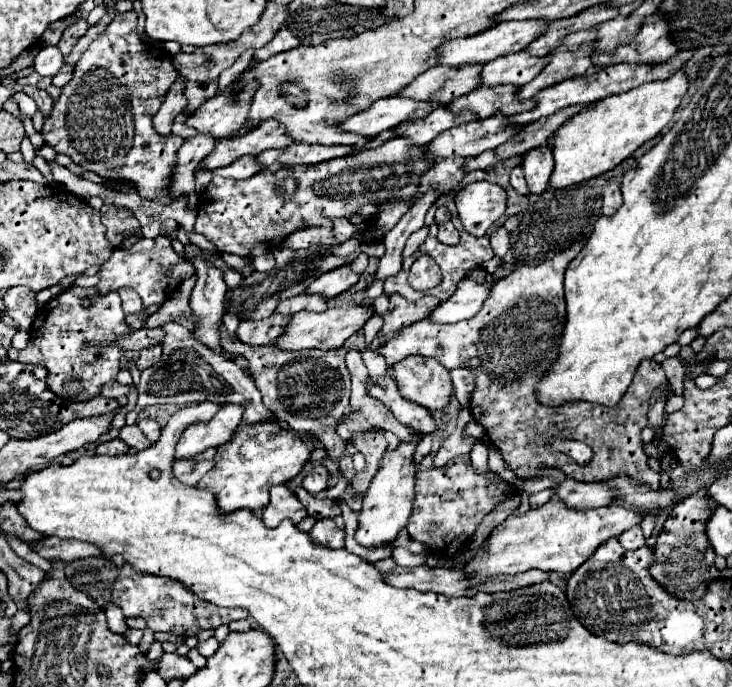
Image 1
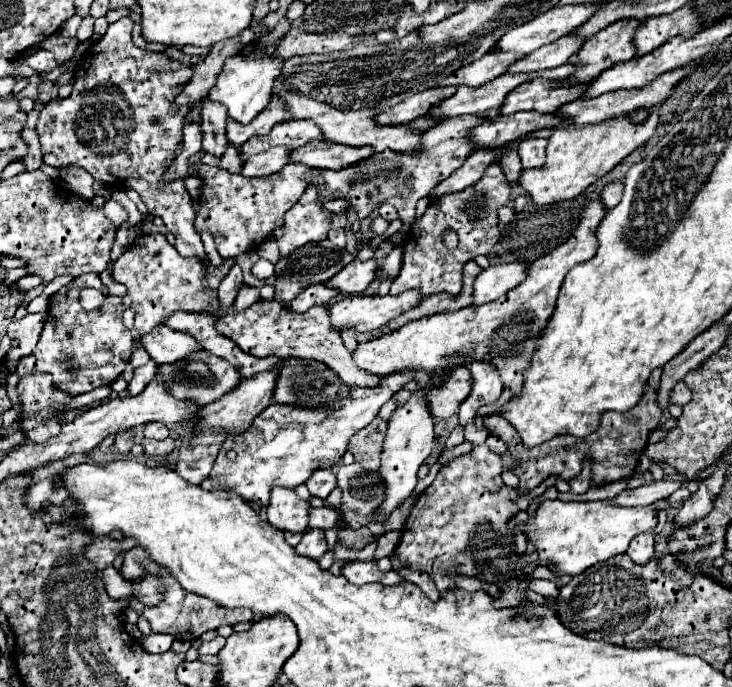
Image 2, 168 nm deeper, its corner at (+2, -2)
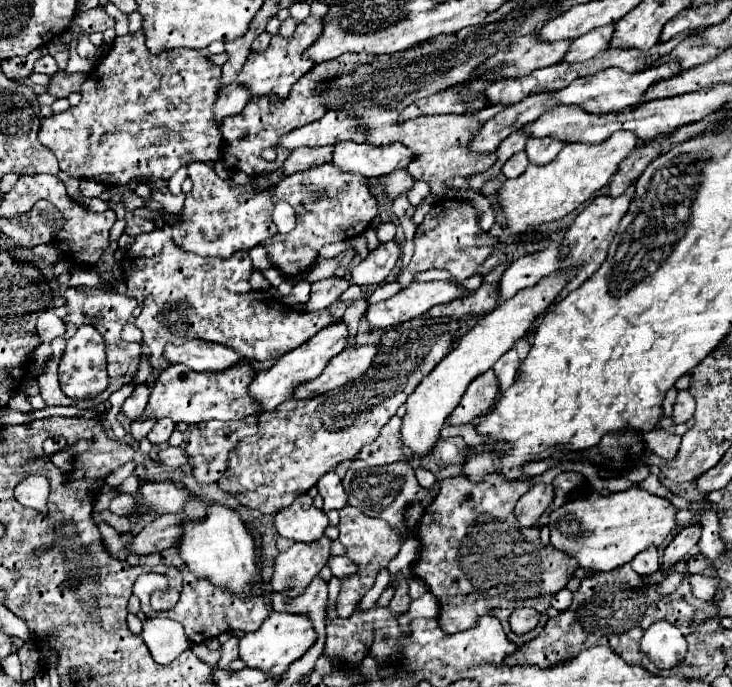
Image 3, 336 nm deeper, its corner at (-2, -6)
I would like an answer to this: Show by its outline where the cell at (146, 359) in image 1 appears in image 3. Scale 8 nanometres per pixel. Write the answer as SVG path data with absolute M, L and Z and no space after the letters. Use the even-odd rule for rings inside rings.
M138 384L134 388L134 392L122 404L122 412L128 416L128 420L136 420L142 414L142 408L146 408L148 396L150 396L150 386L148 384Z

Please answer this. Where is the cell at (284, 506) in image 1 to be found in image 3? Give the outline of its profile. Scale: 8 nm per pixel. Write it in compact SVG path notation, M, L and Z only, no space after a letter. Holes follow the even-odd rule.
M308 494L296 496L296 500L288 508L282 508L274 518L276 532L294 542L314 542L324 534L326 526L326 514L314 508Z

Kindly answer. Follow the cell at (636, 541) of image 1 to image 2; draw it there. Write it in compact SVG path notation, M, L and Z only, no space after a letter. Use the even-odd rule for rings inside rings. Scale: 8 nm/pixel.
M644 532L642 536L636 536L630 542L630 548L626 552L634 564L648 564L654 558L654 534Z

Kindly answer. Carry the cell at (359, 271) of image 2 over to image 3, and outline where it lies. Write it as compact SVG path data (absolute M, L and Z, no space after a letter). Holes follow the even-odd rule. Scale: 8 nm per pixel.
M394 240L380 244L376 250L370 252L370 256L366 260L362 260L352 270L350 284L370 286L370 290L374 286L380 286L386 280L386 276L392 272L392 268L396 266L398 256L400 256L400 250Z

